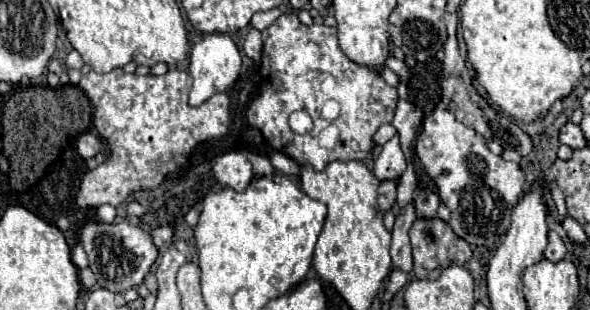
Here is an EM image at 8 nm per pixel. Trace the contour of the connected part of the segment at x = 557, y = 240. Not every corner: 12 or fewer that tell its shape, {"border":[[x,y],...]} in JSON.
{"border":[[549,230],[545,258],[553,262],[567,254],[565,242],[555,230]]}

